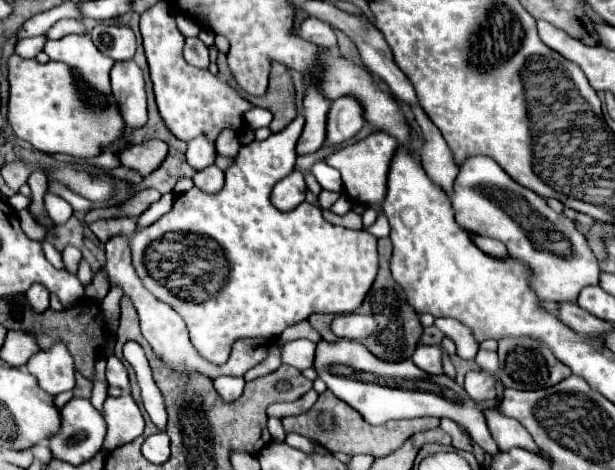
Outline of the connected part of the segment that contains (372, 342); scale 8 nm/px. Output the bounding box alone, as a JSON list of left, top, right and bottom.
[358,239,422,361]

